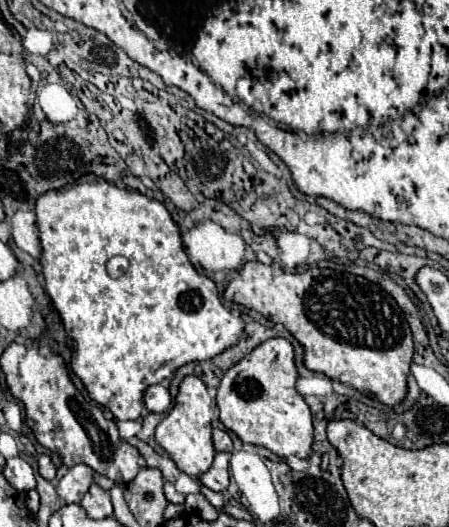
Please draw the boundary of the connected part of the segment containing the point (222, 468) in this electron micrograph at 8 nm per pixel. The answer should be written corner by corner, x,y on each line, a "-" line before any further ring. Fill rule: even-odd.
216,454
214,464
208,472
204,472
198,480
214,492
222,492
228,488
228,458
230,454

